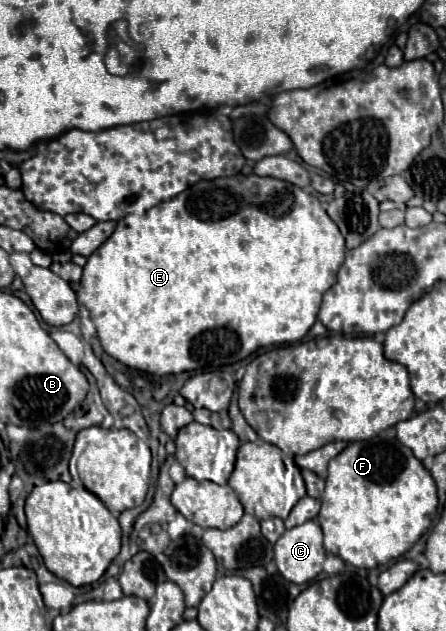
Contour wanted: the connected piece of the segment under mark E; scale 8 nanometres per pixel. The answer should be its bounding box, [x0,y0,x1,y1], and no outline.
[78,174,346,376]

